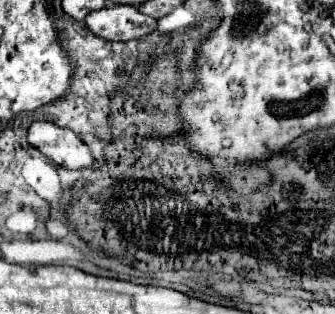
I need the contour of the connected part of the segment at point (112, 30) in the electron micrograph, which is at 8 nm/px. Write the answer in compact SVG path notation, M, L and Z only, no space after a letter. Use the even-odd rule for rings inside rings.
M110 4L86 16L88 28L104 40L138 40L156 30L158 22L130 4Z

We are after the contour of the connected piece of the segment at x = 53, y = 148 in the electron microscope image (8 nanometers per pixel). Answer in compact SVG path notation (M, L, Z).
M34 122L28 130L28 142L62 168L80 170L94 164L86 142L72 130L60 128L54 122Z

